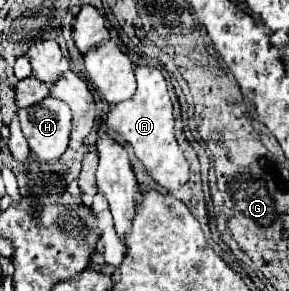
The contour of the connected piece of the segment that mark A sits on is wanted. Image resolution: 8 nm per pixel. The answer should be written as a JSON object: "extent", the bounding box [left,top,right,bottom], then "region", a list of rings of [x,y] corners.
{"extent":[106,67,188,191],"region":[[[138,67],[136,69],[138,89],[132,99],[110,105],[106,115],[108,129],[118,133],[128,145],[132,145],[136,157],[144,165],[146,173],[166,191],[176,191],[184,183],[188,183],[188,163],[176,143],[174,137],[174,117],[172,117],[172,101],[168,97],[168,87],[164,75],[154,67]]]}

